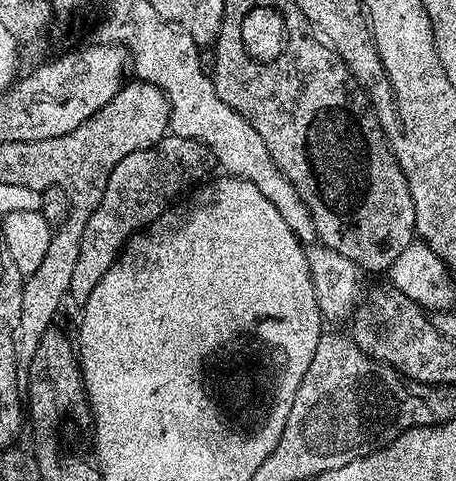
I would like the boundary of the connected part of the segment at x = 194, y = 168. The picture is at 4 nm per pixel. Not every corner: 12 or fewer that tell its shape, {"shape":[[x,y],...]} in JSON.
{"shape":[[196,138],[125,156],[81,236],[82,308],[128,240],[216,166]]}

